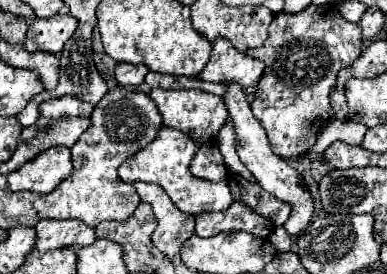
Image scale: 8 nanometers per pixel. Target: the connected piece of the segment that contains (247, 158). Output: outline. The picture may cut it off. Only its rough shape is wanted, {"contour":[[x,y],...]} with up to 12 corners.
{"contour":[[230,84],[224,102],[236,152],[266,192],[292,206],[298,232],[314,212],[302,176],[272,152],[246,94]]}

